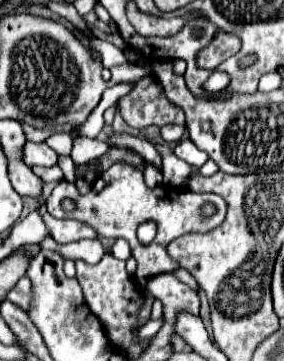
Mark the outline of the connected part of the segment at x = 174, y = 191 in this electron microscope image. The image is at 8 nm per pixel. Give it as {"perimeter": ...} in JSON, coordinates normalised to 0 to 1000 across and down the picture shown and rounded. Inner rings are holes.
{"perimeter":[[[408,449],[391,457],[391,468],[377,468],[335,507],[327,524],[306,540],[278,540],[271,518],[257,507],[208,507],[187,535],[158,551],[165,562],[165,584],[201,601],[201,607],[299,607],[299,618],[313,618],[320,629],[335,629],[335,640],[363,657],[391,657],[391,662],[447,662],[461,679],[461,701],[482,717],[482,773],[518,773],[560,756],[609,756],[623,745],[616,717],[595,712],[588,701],[588,679],[665,645],[665,640],[736,640],[750,629],[764,629],[785,607],[792,607],[792,584],[799,568],[778,546],[764,546],[757,535],[680,535],[665,524],[630,524],[630,518],[588,518],[588,512],[560,512],[546,524],[525,524],[504,501],[504,479],[447,452]],[[363,501],[384,501],[377,512],[363,512]],[[222,551],[250,551],[264,557],[264,579],[250,590],[229,590],[229,579],[215,573]],[[722,551],[757,551],[757,601],[715,601],[708,573],[722,562]],[[496,612],[546,612],[560,623],[560,645],[553,657],[525,673],[525,679],[496,679],[482,662],[482,629]]]}

